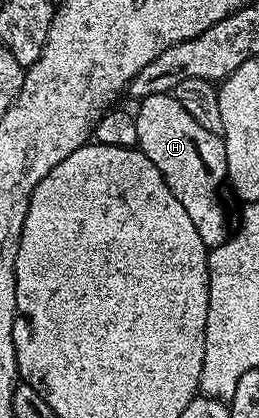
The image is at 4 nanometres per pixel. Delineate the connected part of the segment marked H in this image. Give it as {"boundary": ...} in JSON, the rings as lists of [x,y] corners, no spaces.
{"boundary":[[[161,92],[144,96],[139,104],[142,105],[134,112],[138,148],[150,159],[152,166],[160,170],[164,182],[168,182],[176,198],[180,198],[180,206],[188,210],[188,218],[192,218],[207,249],[220,246],[232,232],[231,225],[226,225],[226,208],[222,205],[222,184],[224,188],[227,183],[226,146],[222,143],[222,138],[216,134],[208,134],[208,130],[204,130],[204,126],[200,126],[200,122],[196,122],[196,118],[192,118],[192,114],[188,114],[188,110],[184,110],[184,106],[180,106],[180,102],[176,102],[172,94]]]}

